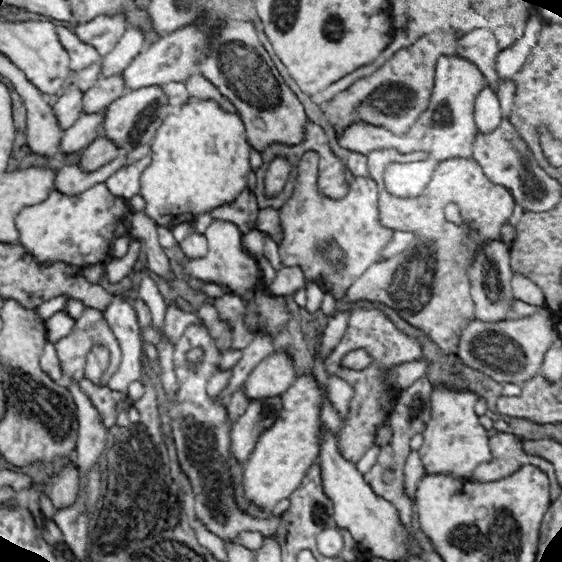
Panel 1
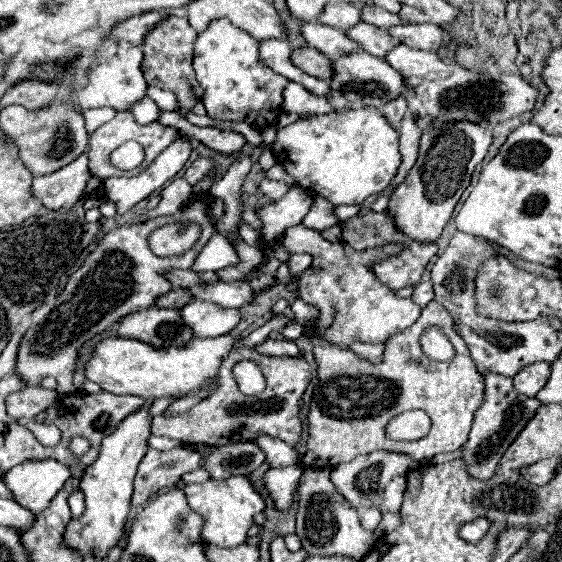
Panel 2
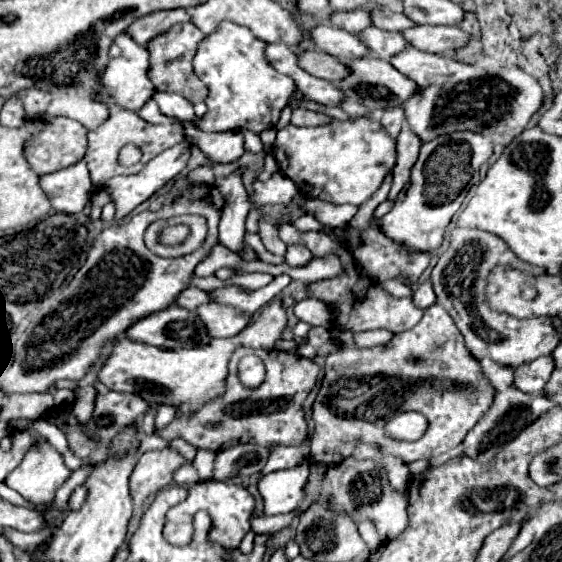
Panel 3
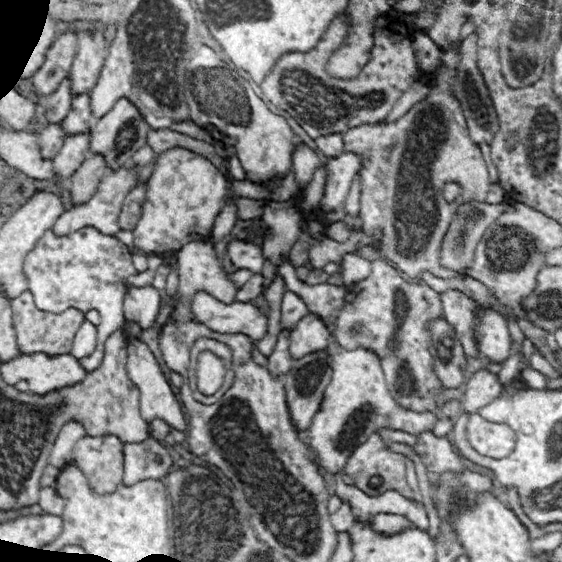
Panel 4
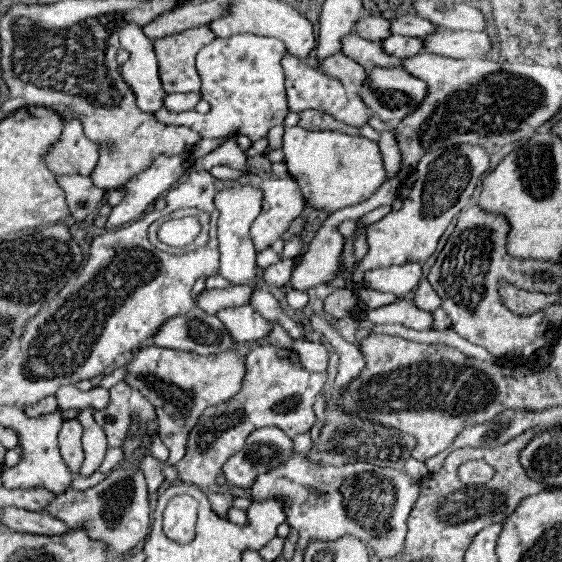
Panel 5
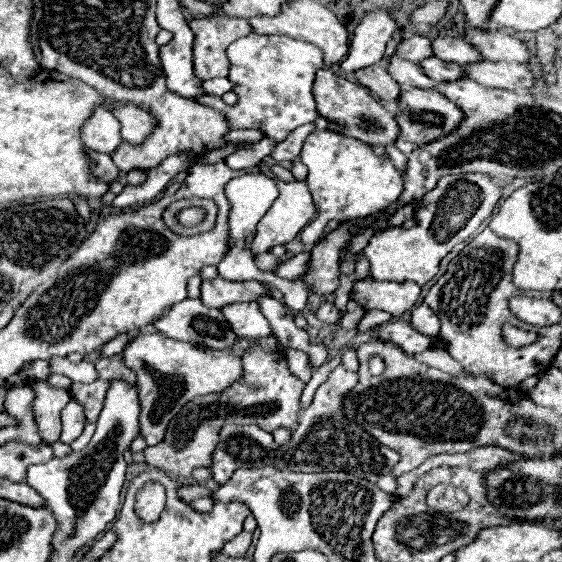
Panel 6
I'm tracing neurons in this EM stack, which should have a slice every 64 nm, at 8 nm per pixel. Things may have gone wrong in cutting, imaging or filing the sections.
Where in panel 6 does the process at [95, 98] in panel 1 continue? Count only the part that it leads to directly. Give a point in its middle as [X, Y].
[438, 72]

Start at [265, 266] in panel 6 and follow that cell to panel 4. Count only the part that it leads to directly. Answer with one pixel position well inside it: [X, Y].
[252, 289]

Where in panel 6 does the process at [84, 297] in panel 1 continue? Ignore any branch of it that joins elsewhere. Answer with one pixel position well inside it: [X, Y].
[213, 36]

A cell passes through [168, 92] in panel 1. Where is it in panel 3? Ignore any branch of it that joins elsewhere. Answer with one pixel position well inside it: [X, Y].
[393, 120]

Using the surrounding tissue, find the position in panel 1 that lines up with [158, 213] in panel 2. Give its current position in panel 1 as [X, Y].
[163, 357]

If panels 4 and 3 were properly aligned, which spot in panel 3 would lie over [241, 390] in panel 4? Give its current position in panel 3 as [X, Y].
[165, 268]

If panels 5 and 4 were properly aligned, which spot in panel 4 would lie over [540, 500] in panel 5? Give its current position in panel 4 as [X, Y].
[556, 82]

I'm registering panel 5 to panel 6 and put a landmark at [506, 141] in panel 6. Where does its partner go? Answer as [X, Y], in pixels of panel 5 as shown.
[485, 111]

